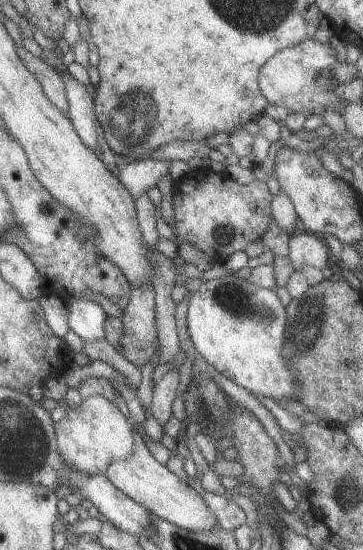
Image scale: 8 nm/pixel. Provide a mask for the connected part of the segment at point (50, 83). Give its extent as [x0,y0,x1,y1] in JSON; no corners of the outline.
[16,48,68,116]

